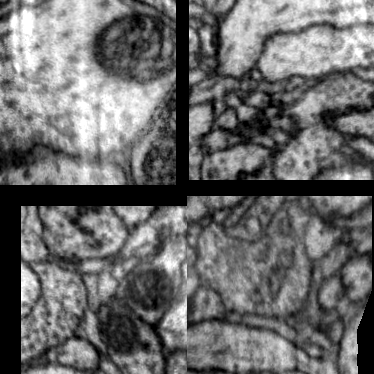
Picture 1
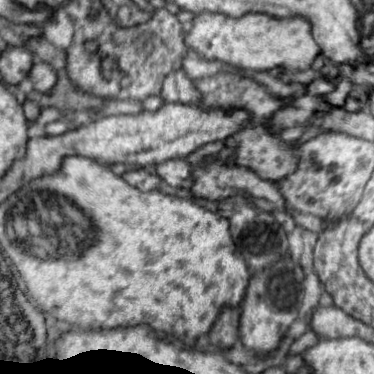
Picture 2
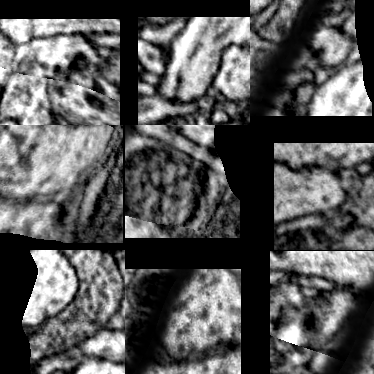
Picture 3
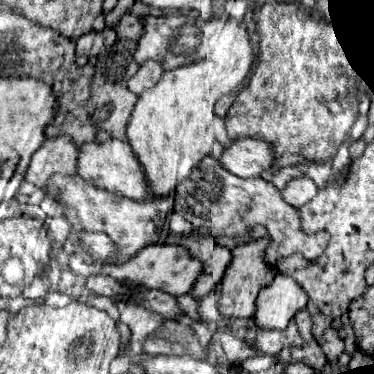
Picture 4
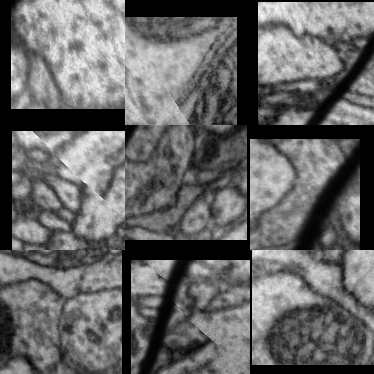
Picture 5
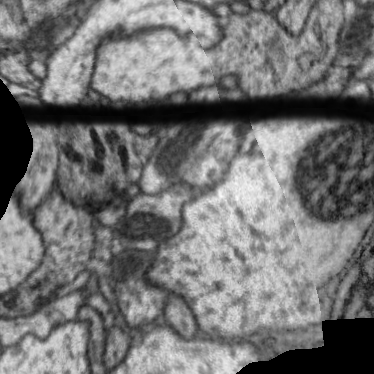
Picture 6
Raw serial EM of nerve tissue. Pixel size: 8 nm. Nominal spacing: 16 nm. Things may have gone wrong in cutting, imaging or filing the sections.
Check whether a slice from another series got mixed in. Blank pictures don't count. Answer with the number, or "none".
4

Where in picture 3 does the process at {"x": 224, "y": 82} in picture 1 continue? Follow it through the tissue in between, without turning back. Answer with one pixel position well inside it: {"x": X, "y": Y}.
{"x": 146, "y": 111}

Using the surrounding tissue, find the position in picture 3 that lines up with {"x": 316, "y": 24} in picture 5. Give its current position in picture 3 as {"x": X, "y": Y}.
{"x": 314, "y": 153}

